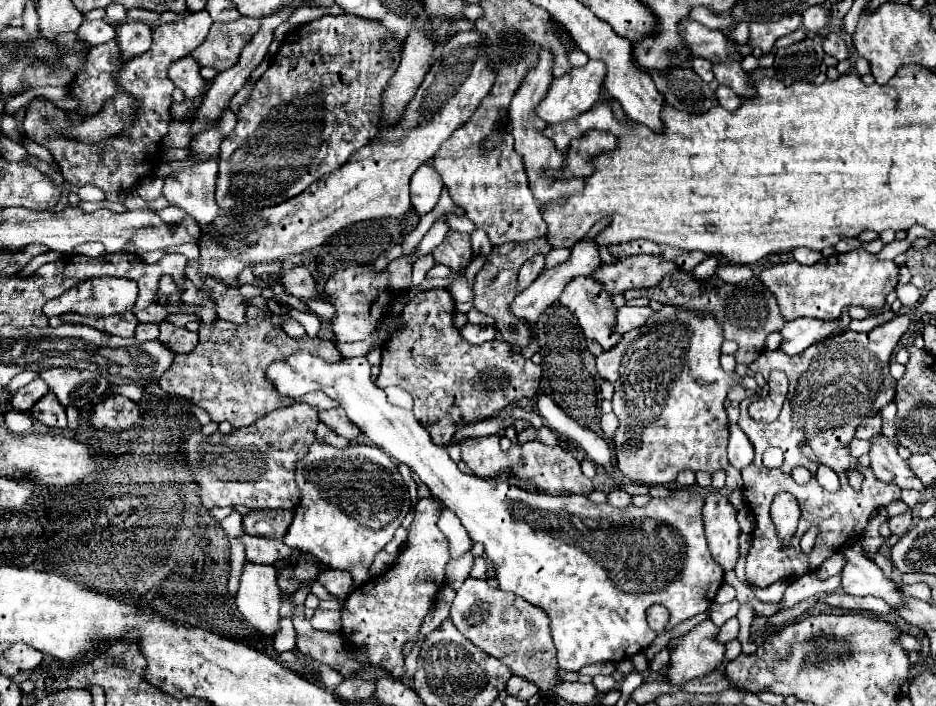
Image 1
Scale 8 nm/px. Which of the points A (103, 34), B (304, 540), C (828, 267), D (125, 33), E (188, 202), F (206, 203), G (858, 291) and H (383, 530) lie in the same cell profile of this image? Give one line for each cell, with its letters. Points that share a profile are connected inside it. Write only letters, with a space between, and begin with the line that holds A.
A
B H
C G
D
E F

